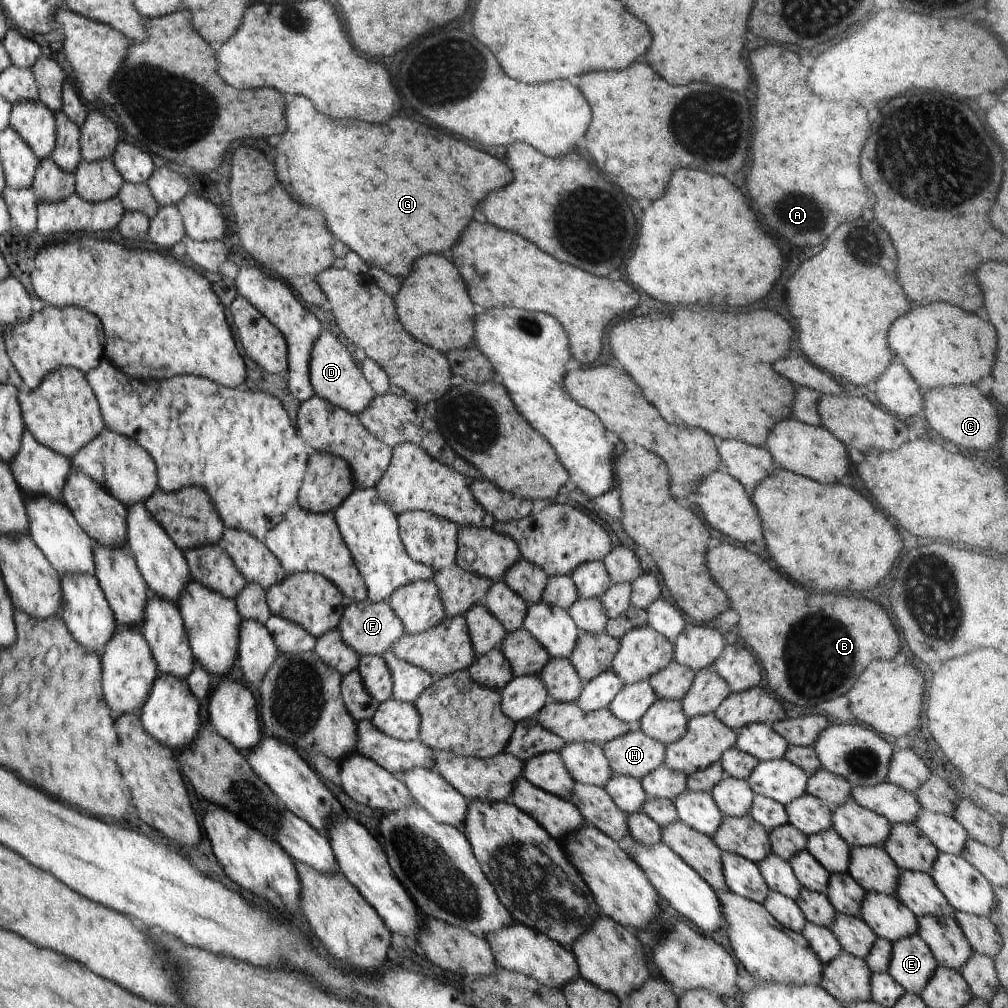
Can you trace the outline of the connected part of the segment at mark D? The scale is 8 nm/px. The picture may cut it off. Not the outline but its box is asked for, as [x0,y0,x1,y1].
[310,329,375,416]

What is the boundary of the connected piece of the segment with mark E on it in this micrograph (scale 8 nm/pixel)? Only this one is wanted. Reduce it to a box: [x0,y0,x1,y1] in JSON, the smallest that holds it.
[887,934,939,994]

